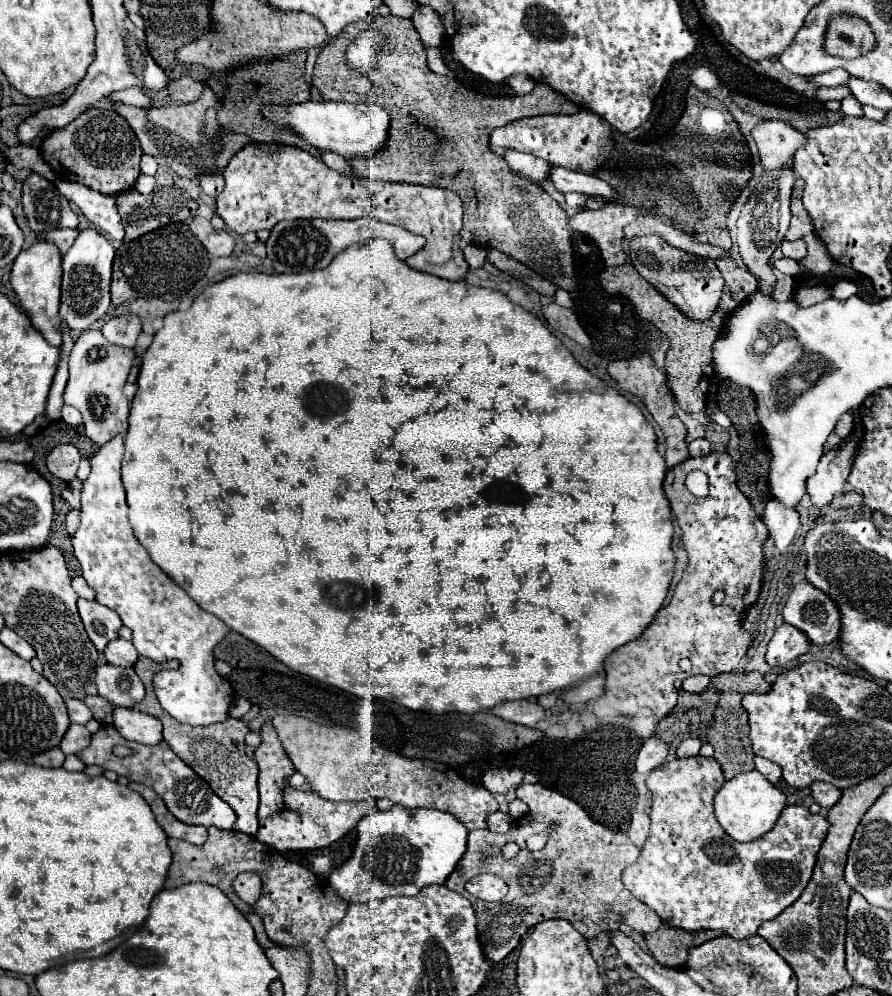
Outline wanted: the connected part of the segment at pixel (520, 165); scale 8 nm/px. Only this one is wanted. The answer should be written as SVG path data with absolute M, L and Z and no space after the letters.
M509 149L505 151L503 159L507 161L509 169L513 175L521 177L521 179L527 179L531 183L543 183L543 181L549 181L549 173L553 169L553 165L531 153L523 153L523 151L515 151L515 149Z

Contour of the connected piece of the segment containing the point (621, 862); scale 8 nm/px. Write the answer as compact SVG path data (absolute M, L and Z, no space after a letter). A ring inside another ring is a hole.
M517 789L517 797L529 805L529 815L513 821L511 829L503 835L489 829L471 831L465 855L445 883L445 887L469 897L479 919L479 939L493 963L499 963L505 955L509 955L527 935L531 925L545 919L569 919L587 939L593 939L601 931L615 931L619 925L629 925L643 935L661 927L659 915L643 901L635 899L621 883L623 869L633 865L639 857L639 849L627 835L595 823L581 805L557 791ZM551 821L557 821L559 827L549 837L545 849L535 853L529 851L525 839L533 833L545 831ZM505 841L515 841L519 845L519 853L511 861L503 859L499 853ZM479 873L495 873L505 879L509 885L507 897L491 903L469 895L465 883Z

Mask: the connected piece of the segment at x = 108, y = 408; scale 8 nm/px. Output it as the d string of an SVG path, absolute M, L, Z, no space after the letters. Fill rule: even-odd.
M89 329L83 331L69 355L69 381L63 393L65 405L77 407L83 415L83 425L87 437L95 445L105 445L115 435L127 431L127 417L129 417L129 399L123 395L123 385L129 377L133 365L135 351L119 345L111 345L105 341L101 331Z

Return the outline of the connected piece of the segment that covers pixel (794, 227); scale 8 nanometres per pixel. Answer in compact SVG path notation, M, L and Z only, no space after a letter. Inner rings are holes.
M795 179L793 195L791 195L791 213L793 213L793 217L791 217L791 225L789 225L787 233L785 233L787 241L803 239L807 233L813 231L813 221L811 221L807 209L801 203L801 195L803 195L803 181Z

